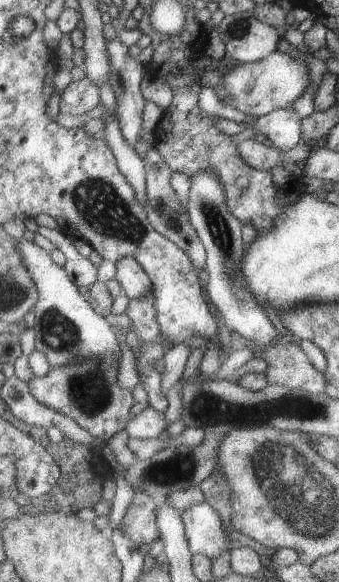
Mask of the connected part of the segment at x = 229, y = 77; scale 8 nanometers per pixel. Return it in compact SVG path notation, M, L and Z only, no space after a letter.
M274 52L259 62L239 64L231 72L224 71L221 76L223 85L216 86L219 101L230 97L232 104L227 105L255 118L267 116L276 110L289 108L296 103L310 87L311 69L309 63L295 59L287 53Z

